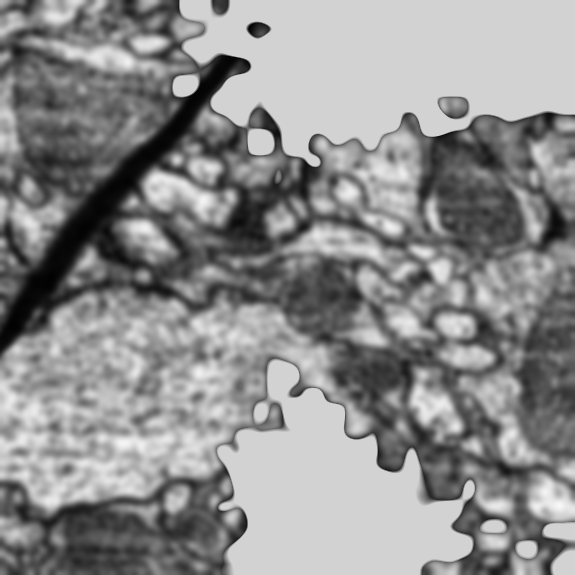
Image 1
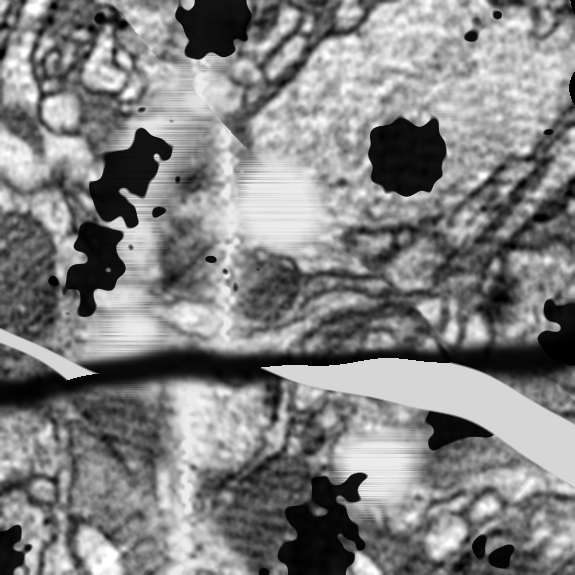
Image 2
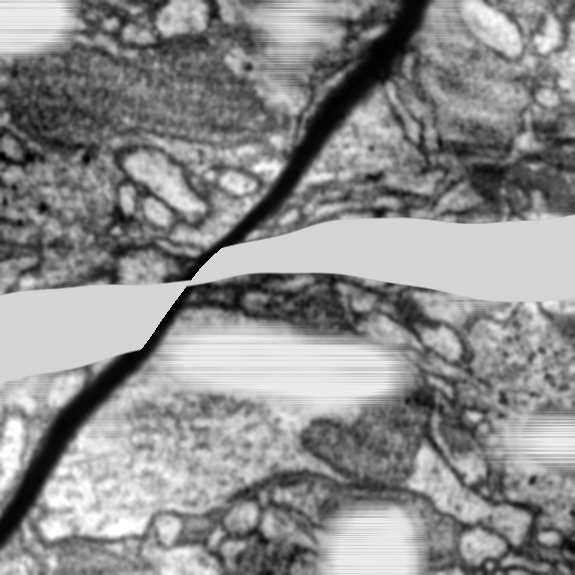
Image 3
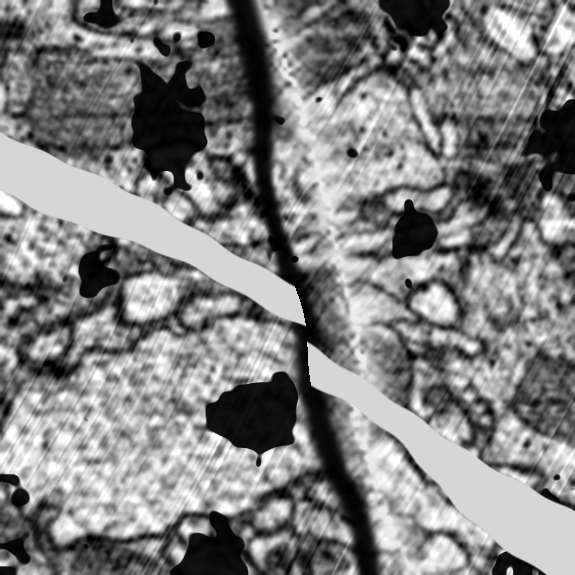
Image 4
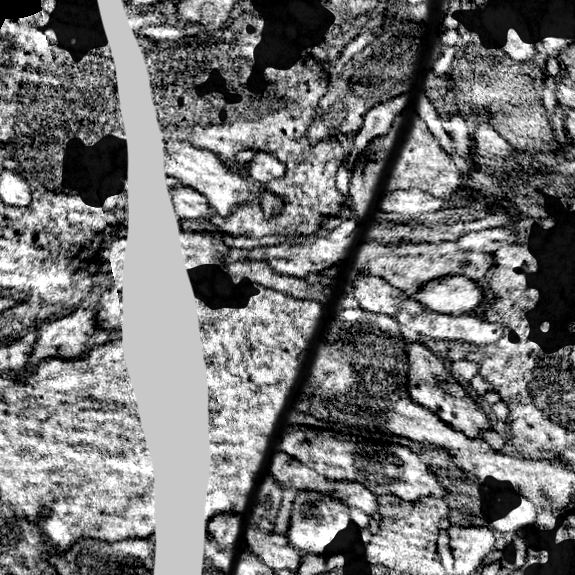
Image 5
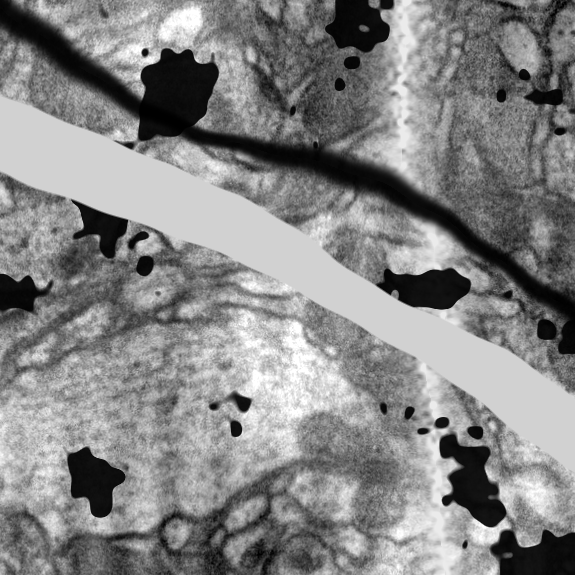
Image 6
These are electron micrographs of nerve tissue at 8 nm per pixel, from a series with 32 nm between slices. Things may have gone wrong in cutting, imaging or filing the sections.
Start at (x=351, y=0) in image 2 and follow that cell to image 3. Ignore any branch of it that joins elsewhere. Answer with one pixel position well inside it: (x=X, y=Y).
(x=170, y=527)

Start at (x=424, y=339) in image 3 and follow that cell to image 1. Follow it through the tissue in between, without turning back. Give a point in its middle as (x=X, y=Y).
(x=459, y=326)

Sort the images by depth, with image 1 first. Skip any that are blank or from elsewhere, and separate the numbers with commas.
1, 2, 6, 5, 4, 3

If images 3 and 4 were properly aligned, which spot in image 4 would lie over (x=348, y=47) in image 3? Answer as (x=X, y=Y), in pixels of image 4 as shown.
(x=308, y=14)

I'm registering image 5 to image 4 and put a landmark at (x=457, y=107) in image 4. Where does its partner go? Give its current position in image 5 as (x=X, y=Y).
(x=464, y=108)

